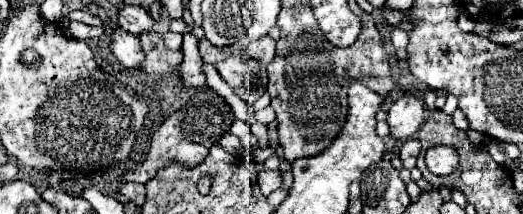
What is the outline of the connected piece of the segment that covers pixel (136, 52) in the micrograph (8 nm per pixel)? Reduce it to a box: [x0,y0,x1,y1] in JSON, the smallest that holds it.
[110,28,142,68]

